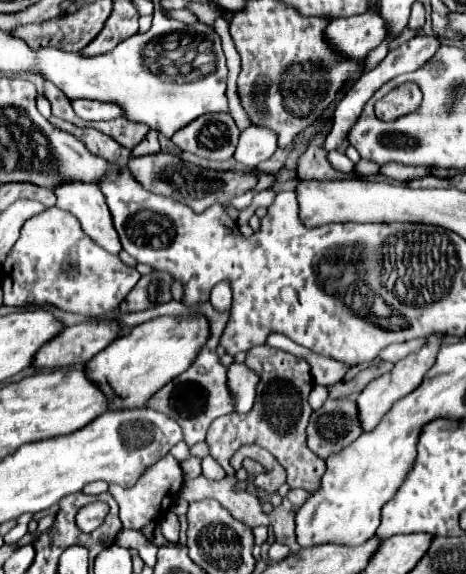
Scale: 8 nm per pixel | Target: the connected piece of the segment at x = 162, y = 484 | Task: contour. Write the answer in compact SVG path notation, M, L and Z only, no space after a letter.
M168 455L162 457L156 465L152 465L144 477L136 483L134 489L124 489L120 485L110 485L108 493L116 499L118 507L120 507L120 521L122 521L122 529L134 529L134 531L142 531L148 523L158 521L172 505L175 504L182 489L182 469L180 463Z

